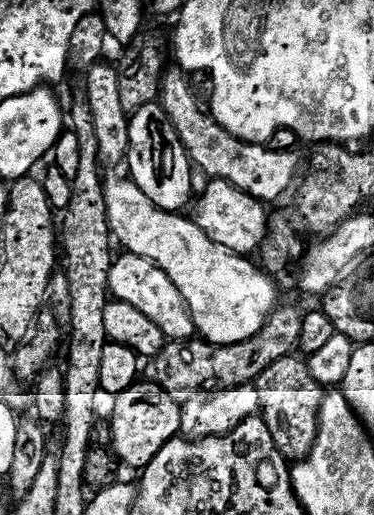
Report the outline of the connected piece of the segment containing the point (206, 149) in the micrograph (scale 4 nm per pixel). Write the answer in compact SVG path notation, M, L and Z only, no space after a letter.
M181 70L167 71L162 77L160 103L168 114L190 163L197 171L211 180L223 180L247 192L254 200L269 202L278 200L290 187L295 187L298 176L298 160L290 152L273 152L270 146L247 144L238 140L224 126L220 126L209 111L194 97L187 73Z

